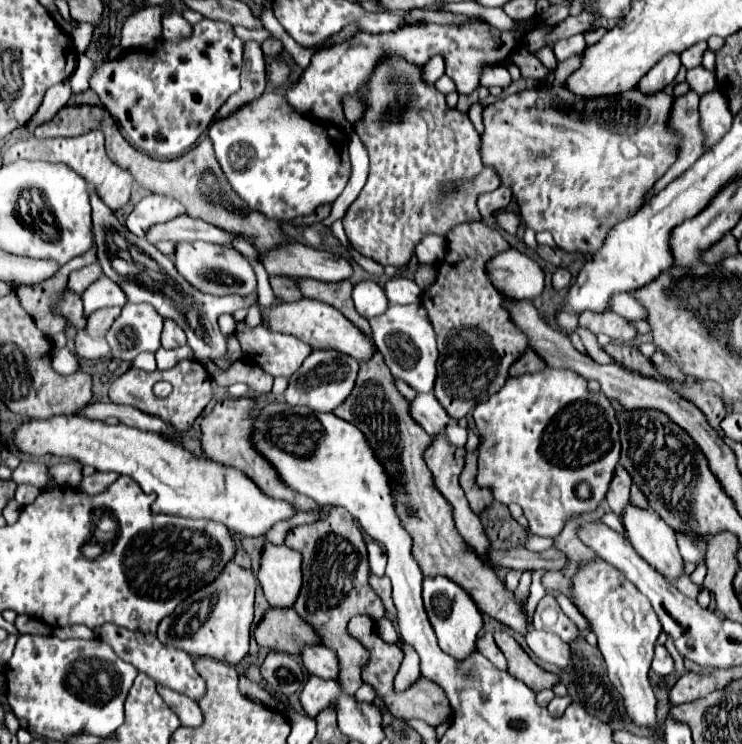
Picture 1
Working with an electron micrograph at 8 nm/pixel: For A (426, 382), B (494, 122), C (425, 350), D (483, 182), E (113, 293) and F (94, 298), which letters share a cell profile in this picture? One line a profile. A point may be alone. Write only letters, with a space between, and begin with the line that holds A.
A C
B
D
E F

